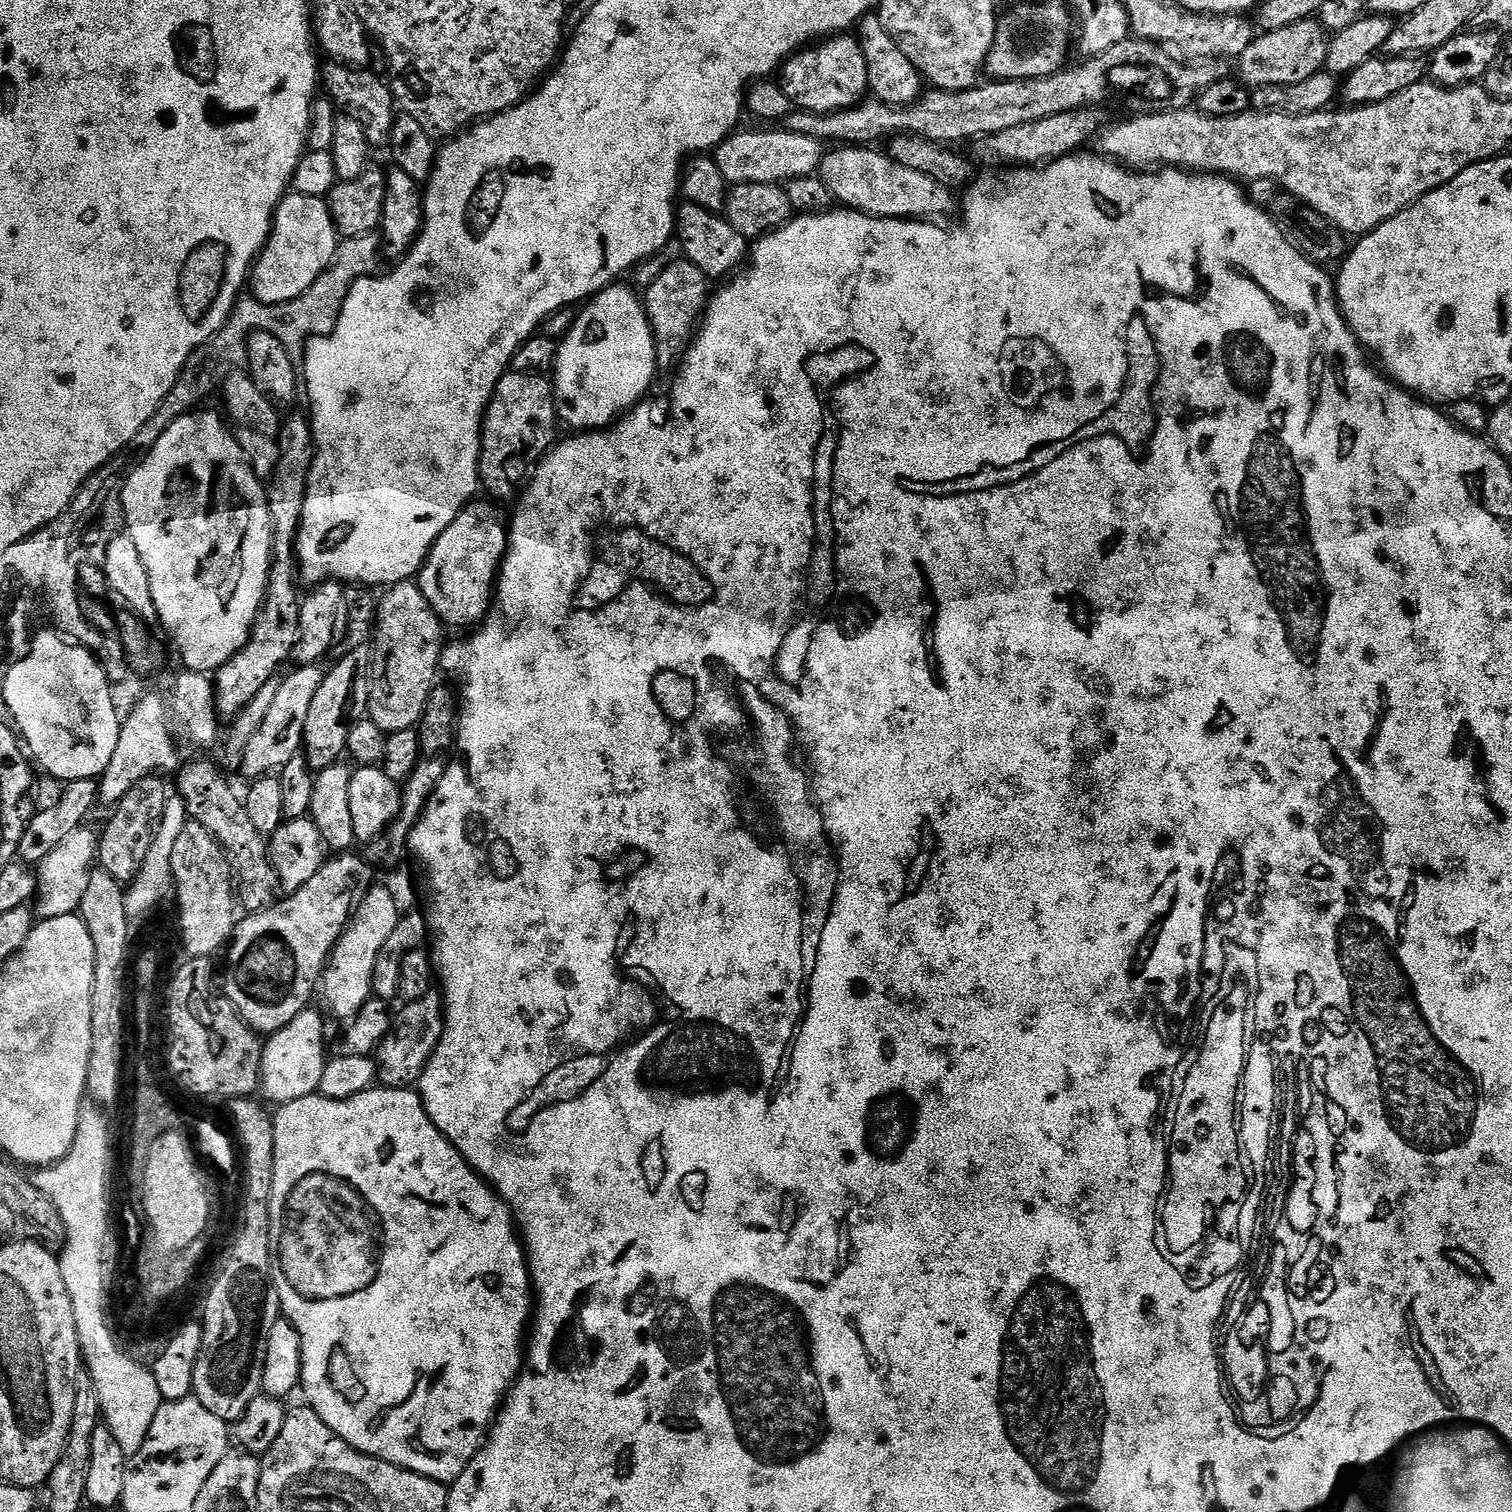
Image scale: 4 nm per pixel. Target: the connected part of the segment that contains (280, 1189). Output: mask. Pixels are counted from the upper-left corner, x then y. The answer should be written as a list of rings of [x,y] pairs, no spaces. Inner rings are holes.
[[[373,1086],[349,1100],[331,1100],[315,1094],[289,1104],[279,1105],[275,1109],[272,1125],[274,1126],[274,1186],[272,1187],[272,1196],[268,1201],[270,1202],[270,1218],[272,1219],[276,1285],[278,1286],[278,1298],[280,1299],[280,1311],[283,1319],[290,1321],[302,1338],[302,1378],[300,1383],[302,1392],[308,1395],[307,1403],[316,1411],[318,1418],[322,1418],[322,1422],[326,1422],[326,1426],[330,1426],[330,1430],[334,1430],[334,1434],[341,1436],[346,1443],[354,1446],[360,1452],[377,1456],[379,1460],[385,1460],[394,1466],[410,1470],[414,1474],[422,1474],[426,1478],[436,1480],[445,1486],[451,1485],[452,1481],[457,1480],[470,1466],[470,1462],[484,1447],[490,1435],[490,1429],[506,1397],[511,1393],[522,1372],[522,1345],[525,1343],[526,1329],[530,1324],[530,1309],[534,1304],[534,1285],[530,1279],[526,1249],[522,1243],[522,1236],[518,1231],[512,1210],[507,1202],[493,1190],[492,1185],[487,1180],[483,1180],[468,1165],[466,1158],[462,1158],[462,1154],[457,1148],[434,1126],[430,1114],[424,1108],[424,1099],[421,1098],[419,1091],[412,1088]]]

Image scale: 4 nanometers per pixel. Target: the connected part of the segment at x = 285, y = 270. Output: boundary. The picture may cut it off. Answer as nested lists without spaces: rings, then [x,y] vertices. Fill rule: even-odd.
[[[292,190],[282,197],[272,215],[272,233],[250,273],[250,292],[263,304],[289,304],[314,282],[336,259],[338,233],[329,201],[322,196],[307,196]]]

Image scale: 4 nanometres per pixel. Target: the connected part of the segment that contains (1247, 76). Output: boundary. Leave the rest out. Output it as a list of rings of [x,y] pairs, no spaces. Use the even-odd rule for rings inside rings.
[[[1316,18],[1294,22],[1294,26],[1284,26],[1282,30],[1261,31],[1253,44],[1246,46],[1246,50],[1238,58],[1238,79],[1252,90],[1306,82],[1306,78],[1314,78],[1314,74],[1325,71],[1329,45],[1329,33],[1325,32],[1323,25]]]

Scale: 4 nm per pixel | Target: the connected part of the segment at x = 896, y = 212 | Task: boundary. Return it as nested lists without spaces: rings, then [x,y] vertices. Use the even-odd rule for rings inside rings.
[[[840,146],[835,150],[825,155],[818,175],[833,197],[844,203],[841,205],[845,209],[891,220],[923,221],[948,216],[955,208],[957,211],[958,200],[952,197],[953,189],[926,174],[918,174],[918,170],[910,170],[910,166],[894,162],[891,155],[883,156],[872,146]]]

